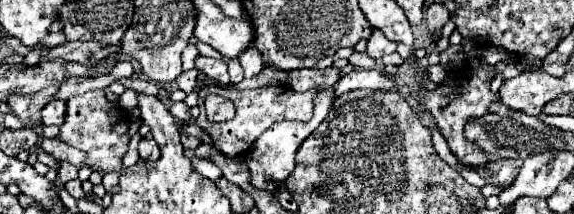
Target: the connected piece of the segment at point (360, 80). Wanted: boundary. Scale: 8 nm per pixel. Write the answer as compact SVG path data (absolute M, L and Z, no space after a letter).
M355 68L353 72L345 74L335 92L337 96L341 96L343 92L347 90L359 90L359 88L373 88L373 90L395 90L397 82L387 76L387 74L381 74L379 70L363 70L363 68Z

